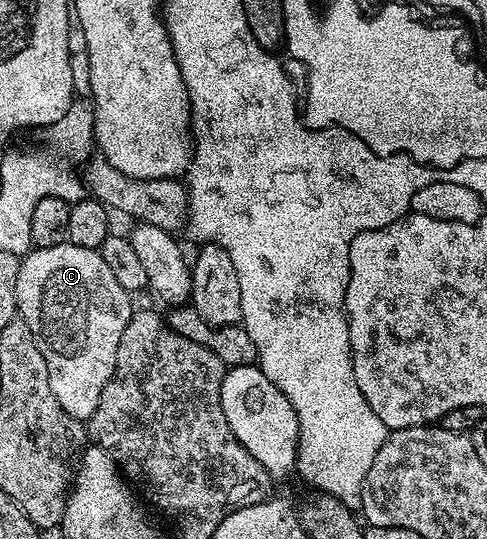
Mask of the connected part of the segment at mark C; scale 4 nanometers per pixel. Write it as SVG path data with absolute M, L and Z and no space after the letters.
M67 242L50 249L37 247L21 258L16 310L19 318L30 325L30 333L34 333L38 349L42 349L42 357L46 357L50 389L54 389L58 405L62 405L70 417L87 421L94 409L98 409L98 397L102 397L102 389L114 373L118 341L122 341L122 333L134 310L132 299L130 292L118 285L114 272L106 266L106 261L102 261L97 249L82 249Z

